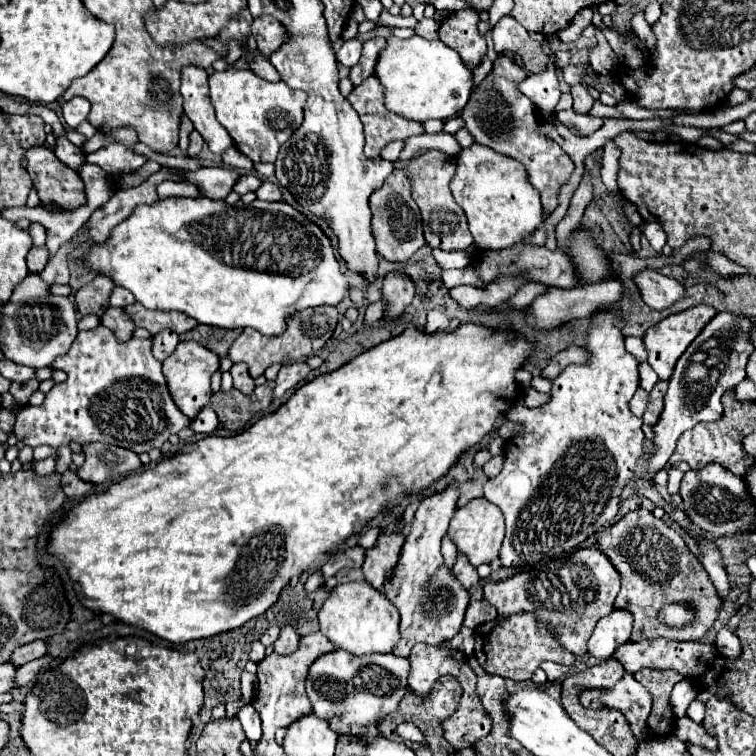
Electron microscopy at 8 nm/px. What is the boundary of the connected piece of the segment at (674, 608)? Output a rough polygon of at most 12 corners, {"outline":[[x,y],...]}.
{"outline":[[669,604],[661,612],[665,624],[683,626],[693,612],[685,604]]}

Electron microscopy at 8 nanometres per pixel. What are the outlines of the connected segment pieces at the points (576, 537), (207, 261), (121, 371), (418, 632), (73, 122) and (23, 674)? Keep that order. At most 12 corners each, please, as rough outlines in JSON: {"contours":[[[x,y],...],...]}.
{"contours":[[[617,306],[483,496],[505,568],[611,526],[647,456]],[[287,202],[135,206],[81,256],[145,308],[277,336],[337,306]],[[79,332],[13,426],[141,454],[189,426],[151,340]],[[457,484],[423,498],[385,594],[395,656],[451,640],[469,590],[441,556]],[[73,98],[63,104],[67,128],[87,120],[89,102]],[[43,656],[17,668],[15,686],[25,686],[49,668],[51,658]]]}

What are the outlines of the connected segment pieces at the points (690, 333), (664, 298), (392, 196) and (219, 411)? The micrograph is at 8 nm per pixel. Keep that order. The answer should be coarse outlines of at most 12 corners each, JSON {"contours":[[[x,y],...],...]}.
{"contours":[[[701,306],[651,326],[643,344],[659,380],[717,312]],[[655,270],[633,276],[641,300],[663,310],[683,298],[683,284]],[[403,170],[371,194],[377,252],[405,262],[423,244]],[[273,384],[245,396],[213,392],[211,408],[223,428],[241,432],[269,408]]]}

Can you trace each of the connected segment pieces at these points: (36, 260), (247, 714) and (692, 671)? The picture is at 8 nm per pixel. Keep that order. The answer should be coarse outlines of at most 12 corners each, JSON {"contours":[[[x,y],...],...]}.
{"contours":[[[33,246],[27,254],[29,272],[43,272],[49,250]],[[251,704],[237,718],[249,742],[261,740],[261,720]],[[639,640],[615,648],[627,672],[675,668],[695,680],[713,644]]]}

